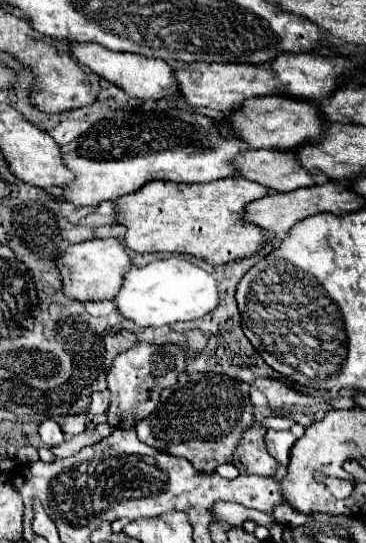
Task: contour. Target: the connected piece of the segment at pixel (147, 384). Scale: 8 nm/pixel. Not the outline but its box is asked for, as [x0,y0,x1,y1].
[107,342,185,428]

